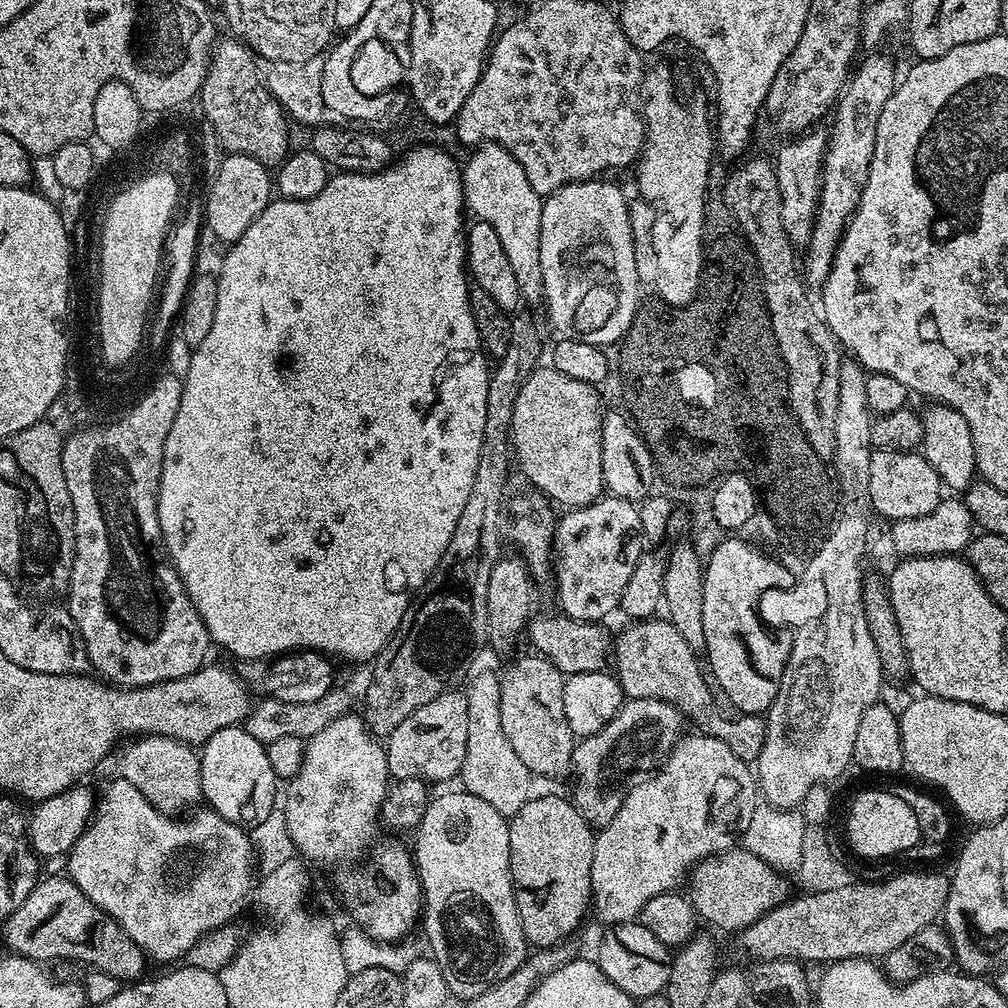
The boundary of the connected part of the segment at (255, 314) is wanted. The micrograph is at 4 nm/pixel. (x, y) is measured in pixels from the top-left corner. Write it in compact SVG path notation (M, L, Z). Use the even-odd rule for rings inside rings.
M417 143L413 147L401 160L399 157L378 172L340 172L333 175L326 182L326 186L322 186L321 193L309 200L273 199L264 207L262 214L258 214L258 218L250 222L246 234L242 234L242 238L231 241L230 247L224 253L224 265L219 276L216 277L218 306L214 306L214 322L210 326L210 334L206 334L200 345L192 350L190 370L186 370L186 374L182 377L184 382L182 402L178 404L174 426L170 426L170 434L166 434L166 446L162 454L162 478L158 490L158 522L162 530L164 548L178 570L186 586L186 594L194 604L194 610L198 610L209 637L215 643L217 640L226 651L233 652L237 661L268 660L297 650L322 652L329 658L341 656L344 660L375 661L376 655L388 645L390 638L398 630L416 593L430 579L442 554L446 554L446 546L450 546L450 537L454 535L454 526L458 526L458 518L462 518L462 509L466 506L470 486L474 486L474 474L478 470L478 454L482 450L482 434L486 430L486 394L490 360L481 345L478 326L474 326L474 314L470 310L468 301L470 277L466 267L468 245L466 219L464 220L466 207L462 168L458 162L456 165L458 160L455 155L433 144Z

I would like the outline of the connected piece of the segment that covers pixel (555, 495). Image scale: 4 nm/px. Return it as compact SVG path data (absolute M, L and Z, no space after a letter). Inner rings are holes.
M540 366L530 374L530 378L526 378L526 382L522 382L522 390L518 390L518 398L514 402L512 452L515 463L516 460L520 463L521 474L536 487L533 489L539 495L553 505L565 504L564 508L568 510L594 503L605 491L602 470L602 409L600 410L596 392L593 385L578 382L578 378L566 378L566 374L557 368Z

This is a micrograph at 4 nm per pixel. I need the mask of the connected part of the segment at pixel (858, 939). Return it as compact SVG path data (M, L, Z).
M904 872L901 876L892 876L889 880L884 880L881 884L861 884L855 882L850 886L840 887L839 890L822 890L821 892L813 891L806 896L800 896L789 899L780 905L779 908L772 908L762 918L758 918L758 922L754 922L750 926L746 926L744 931L739 933L738 940L744 947L745 957L751 958L753 961L758 960L782 960L790 959L797 962L809 962L808 960L824 960L823 962L835 962L838 960L858 960L861 958L882 958L886 954L890 954L890 950L894 950L897 946L902 946L902 942L906 942L906 938L910 938L914 934L918 934L918 930L922 930L922 926L933 923L943 913L944 903L948 897L948 886L950 880L947 875L939 876L936 872Z

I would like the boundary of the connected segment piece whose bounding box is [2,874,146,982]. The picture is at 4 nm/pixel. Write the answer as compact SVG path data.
M67 875L48 876L37 880L30 898L3 924L4 944L9 953L28 960L77 960L89 969L110 974L121 982L135 982L145 975L144 951L101 908L94 906Z

